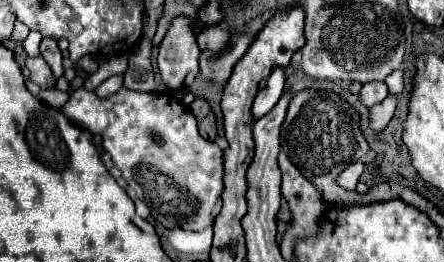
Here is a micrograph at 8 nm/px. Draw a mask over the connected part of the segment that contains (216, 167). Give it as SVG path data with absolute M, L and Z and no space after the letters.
M81 86L69 96L69 102L61 108L61 112L77 126L83 126L91 134L99 134L103 138L103 148L111 154L127 186L137 194L137 198L155 208L153 220L159 226L203 230L213 224L211 210L223 192L223 152L217 144L211 144L199 136L195 116L179 100L169 94L139 92L125 86L107 98L99 98L93 90Z

